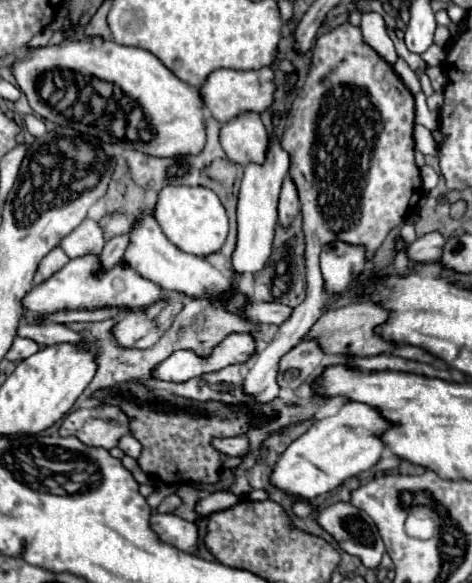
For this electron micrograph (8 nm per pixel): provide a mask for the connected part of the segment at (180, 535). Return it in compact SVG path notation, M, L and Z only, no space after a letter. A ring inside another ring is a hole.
M153 514L151 516L151 528L165 540L167 544L173 544L175 548L181 548L187 554L197 554L197 538L199 528L193 522L187 522L175 514Z

